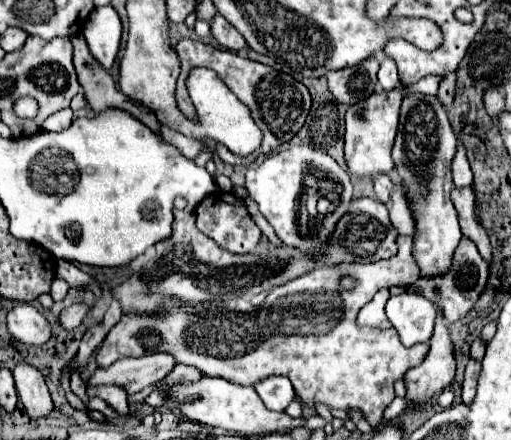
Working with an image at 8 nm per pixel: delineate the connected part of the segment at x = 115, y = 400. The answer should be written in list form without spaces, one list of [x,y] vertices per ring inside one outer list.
[[[113,385],[107,386],[96,386],[97,390],[101,390],[101,394],[95,394],[99,396],[102,400],[105,400],[113,410],[119,410],[119,414],[123,410],[129,410],[129,404],[127,404],[127,394],[123,388],[115,388]]]

